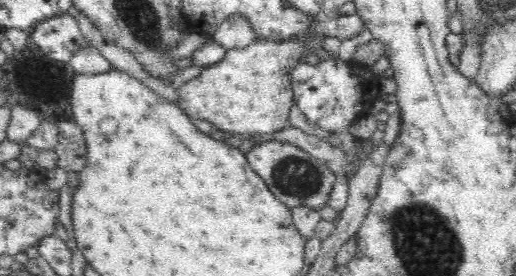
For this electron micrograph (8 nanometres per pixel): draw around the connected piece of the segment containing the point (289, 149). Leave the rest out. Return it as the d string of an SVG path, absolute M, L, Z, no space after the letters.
M277 139L255 144L245 153L253 170L263 177L263 181L273 191L277 199L284 202L290 209L293 206L309 205L313 209L319 210L327 204L328 196L338 177L331 172L330 168L327 168L323 160L314 158L297 145Z

